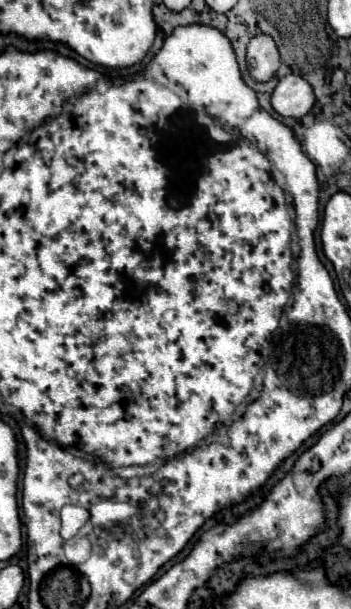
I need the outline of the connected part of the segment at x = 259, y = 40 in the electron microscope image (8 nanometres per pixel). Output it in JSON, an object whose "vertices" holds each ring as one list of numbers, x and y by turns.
{"vertices":[[264,33,254,35,248,43,246,61,248,61,248,71,256,81,268,81,280,65,280,53,274,39]]}

